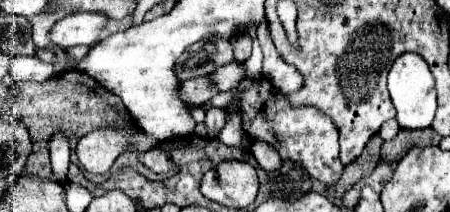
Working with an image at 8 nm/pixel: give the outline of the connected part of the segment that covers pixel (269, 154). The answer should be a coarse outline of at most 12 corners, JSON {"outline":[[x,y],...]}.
{"outline":[[254,142],[252,154],[262,170],[280,172],[282,160],[266,142]]}

